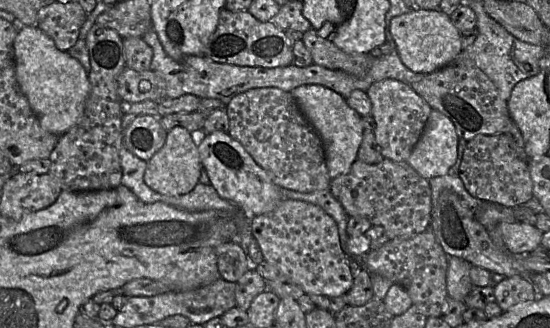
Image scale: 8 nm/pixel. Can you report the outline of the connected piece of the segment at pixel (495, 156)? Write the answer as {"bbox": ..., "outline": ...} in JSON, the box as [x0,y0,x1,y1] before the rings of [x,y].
{"bbox":[459,134,533,207],"outline":[[[507,134],[478,135],[467,142],[459,168],[467,191],[475,198],[506,207],[524,205],[533,197],[533,182],[527,162],[508,145]]]}

